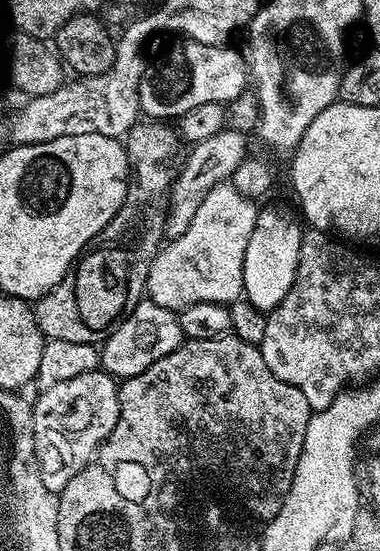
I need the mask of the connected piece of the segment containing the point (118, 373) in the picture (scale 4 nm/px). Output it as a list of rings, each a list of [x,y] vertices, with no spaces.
[[[147,297],[141,299],[133,311],[127,312],[107,332],[106,337],[108,340],[104,347],[99,348],[100,367],[117,381],[138,377],[138,373],[150,369],[154,361],[162,361],[162,357],[174,353],[174,349],[178,349],[185,340],[179,314]]]

